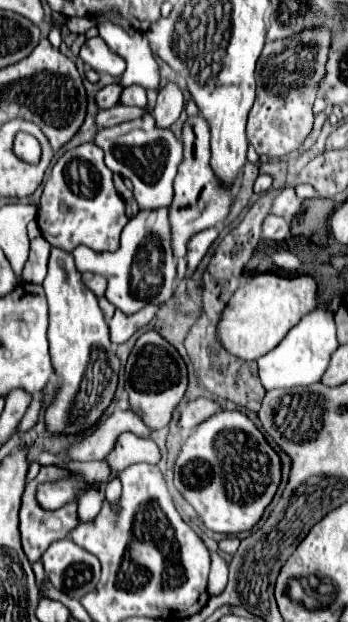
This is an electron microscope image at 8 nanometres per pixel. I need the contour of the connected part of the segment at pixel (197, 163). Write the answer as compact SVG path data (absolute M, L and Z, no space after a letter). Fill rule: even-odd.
M201 115L189 117L183 125L181 141L185 145L185 159L179 165L179 173L175 177L175 199L169 207L169 225L171 225L171 243L175 259L185 257L187 243L197 231L205 231L225 221L229 215L233 193L223 189L209 165L209 127Z

